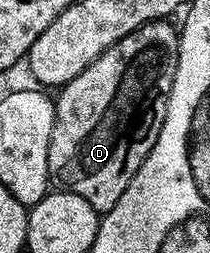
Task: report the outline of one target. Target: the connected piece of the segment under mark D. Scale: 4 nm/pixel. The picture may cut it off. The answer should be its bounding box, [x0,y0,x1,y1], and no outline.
[48,19,179,214]

